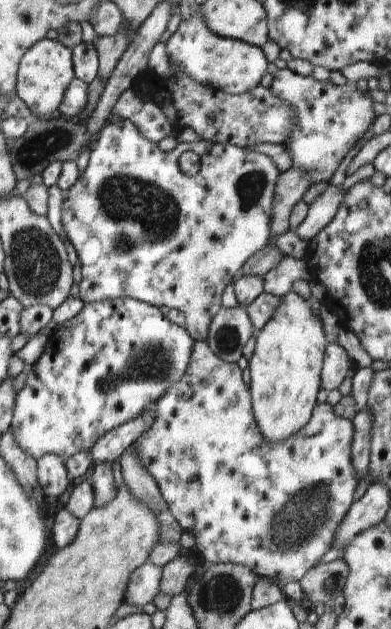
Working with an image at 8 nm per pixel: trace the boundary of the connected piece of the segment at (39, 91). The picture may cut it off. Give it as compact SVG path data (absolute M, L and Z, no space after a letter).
M43 39L32 45L22 57L17 71L16 94L24 104L39 117L52 117L64 100L66 89L76 78L76 69L72 69L72 53L58 40Z

